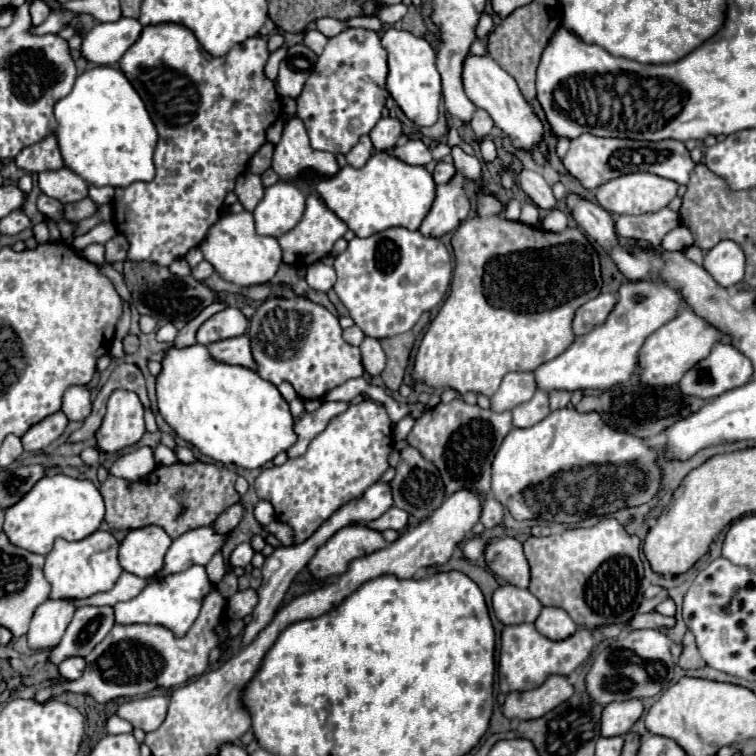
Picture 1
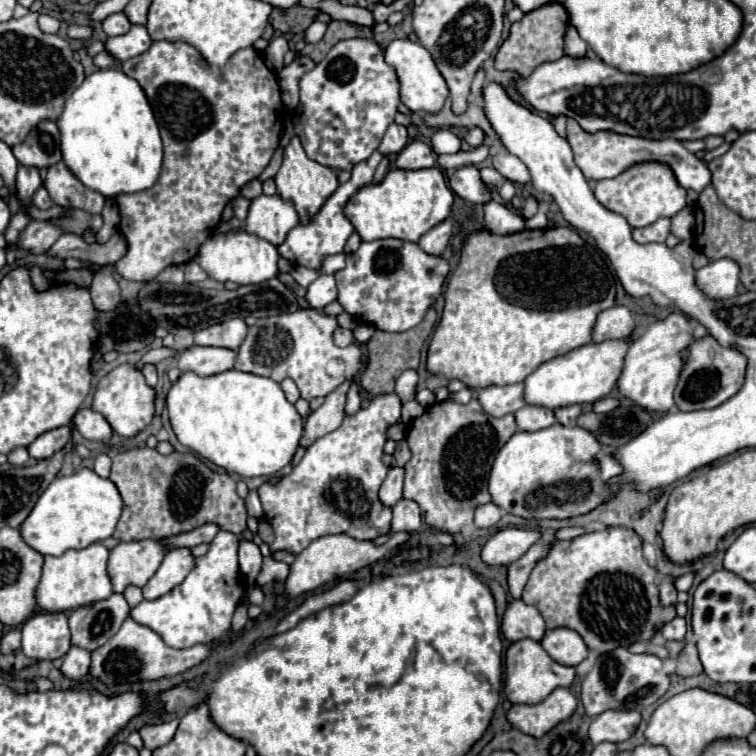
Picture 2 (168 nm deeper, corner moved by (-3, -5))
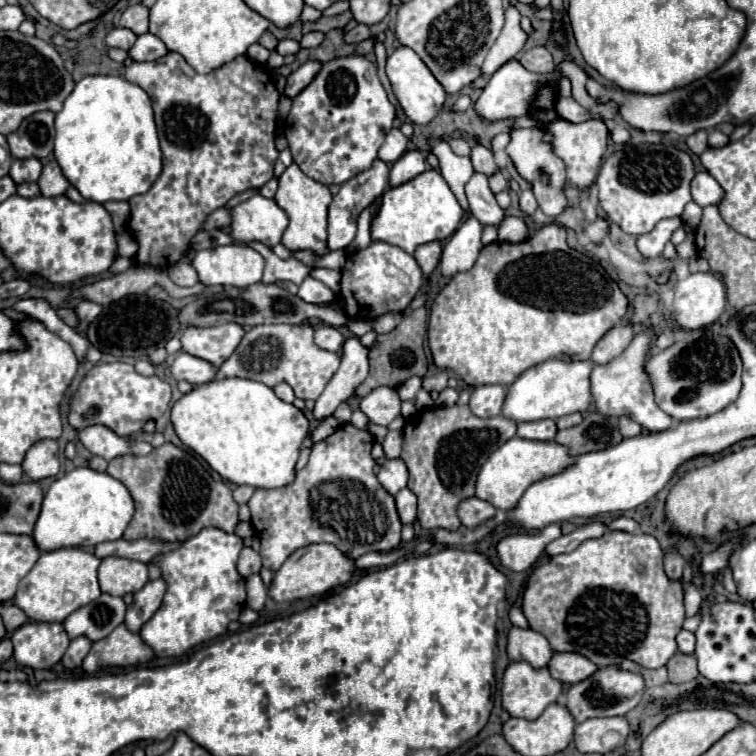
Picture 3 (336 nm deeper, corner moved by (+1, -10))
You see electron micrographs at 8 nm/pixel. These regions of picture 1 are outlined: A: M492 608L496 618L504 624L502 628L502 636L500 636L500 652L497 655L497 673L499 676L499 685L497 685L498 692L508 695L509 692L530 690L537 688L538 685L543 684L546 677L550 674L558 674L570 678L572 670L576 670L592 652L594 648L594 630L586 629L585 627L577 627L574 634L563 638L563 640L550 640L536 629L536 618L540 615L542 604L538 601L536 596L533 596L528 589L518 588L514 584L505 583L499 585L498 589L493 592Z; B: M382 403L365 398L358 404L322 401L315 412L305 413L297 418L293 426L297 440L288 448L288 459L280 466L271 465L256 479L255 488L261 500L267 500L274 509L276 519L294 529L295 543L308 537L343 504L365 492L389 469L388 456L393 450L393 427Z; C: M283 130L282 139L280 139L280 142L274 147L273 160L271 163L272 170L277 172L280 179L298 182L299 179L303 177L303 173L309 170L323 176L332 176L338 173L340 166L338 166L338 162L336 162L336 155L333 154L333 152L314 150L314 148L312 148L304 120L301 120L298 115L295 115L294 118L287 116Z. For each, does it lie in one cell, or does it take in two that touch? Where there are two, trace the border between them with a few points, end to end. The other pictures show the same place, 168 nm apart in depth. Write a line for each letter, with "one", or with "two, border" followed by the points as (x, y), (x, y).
A: two, border (532, 623), (524, 621), (522, 623), (504, 625)
B: two, border (349, 403), (343, 411), (338, 413), (325, 426), (301, 455), (288, 458)
C: one

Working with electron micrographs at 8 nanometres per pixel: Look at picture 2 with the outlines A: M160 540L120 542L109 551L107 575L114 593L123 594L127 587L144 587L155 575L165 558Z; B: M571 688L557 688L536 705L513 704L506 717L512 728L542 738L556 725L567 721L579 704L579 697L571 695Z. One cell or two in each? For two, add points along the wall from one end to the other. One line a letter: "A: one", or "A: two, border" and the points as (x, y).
A: one
B: one

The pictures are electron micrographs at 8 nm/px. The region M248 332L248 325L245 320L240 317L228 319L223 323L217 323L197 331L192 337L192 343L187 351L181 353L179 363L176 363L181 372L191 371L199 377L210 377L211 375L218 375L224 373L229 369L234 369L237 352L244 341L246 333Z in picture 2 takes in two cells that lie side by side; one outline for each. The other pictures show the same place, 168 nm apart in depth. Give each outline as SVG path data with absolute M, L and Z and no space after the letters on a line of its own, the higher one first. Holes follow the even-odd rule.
M235 317L197 331L192 337L192 343L203 347L222 347L238 351L247 332L248 325L245 320Z
M189 344L187 351L181 353L179 363L176 363L181 372L191 371L199 377L210 377L234 369L237 352L222 347L203 347Z

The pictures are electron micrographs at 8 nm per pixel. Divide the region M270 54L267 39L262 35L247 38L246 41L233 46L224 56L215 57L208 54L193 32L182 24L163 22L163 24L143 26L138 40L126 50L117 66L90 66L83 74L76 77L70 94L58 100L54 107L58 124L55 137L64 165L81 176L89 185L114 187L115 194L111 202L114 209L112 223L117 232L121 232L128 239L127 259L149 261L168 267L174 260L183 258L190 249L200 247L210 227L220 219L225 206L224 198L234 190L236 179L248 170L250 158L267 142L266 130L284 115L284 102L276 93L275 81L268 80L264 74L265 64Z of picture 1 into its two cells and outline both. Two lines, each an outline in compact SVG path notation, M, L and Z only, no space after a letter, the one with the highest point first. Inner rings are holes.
M163 22L163 24L143 26L138 40L122 55L117 66L125 74L126 79L132 84L133 88L138 91L138 95L142 98L147 112L150 114L150 119L154 123L158 133L157 148L154 151L155 176L153 180L151 182L133 182L133 184L129 184L126 187L116 187L114 198L111 202L114 209L112 223L114 223L117 232L121 232L128 239L129 248L127 259L133 261L149 261L168 267L174 260L183 258L190 249L200 247L210 227L220 219L225 206L224 198L226 198L230 191L234 190L236 179L248 170L250 158L267 142L266 130L284 115L284 102L276 93L275 81L268 80L264 74L265 64L270 54L267 39L262 35L256 35L253 38L247 38L246 41L240 42L240 44L236 44L224 56L211 56L200 45L200 42L198 42L196 36L194 36L189 28L182 26L182 24Z
M95 65L87 68L76 77L70 94L58 100L54 113L58 124L55 137L64 165L81 176L86 183L99 187L111 186L115 189L129 186L133 182L153 180L158 133L138 91L118 66Z

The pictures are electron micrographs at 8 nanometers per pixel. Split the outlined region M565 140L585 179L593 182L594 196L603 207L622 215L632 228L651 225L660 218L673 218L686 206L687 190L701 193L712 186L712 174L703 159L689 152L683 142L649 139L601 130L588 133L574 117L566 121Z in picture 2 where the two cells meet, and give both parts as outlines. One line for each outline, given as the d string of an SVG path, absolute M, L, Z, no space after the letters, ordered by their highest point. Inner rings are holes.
M568 117L566 121L565 140L569 143L573 150L574 162L583 172L585 179L589 182L597 182L600 179L617 177L635 163L657 161L667 163L677 182L684 189L692 189L696 193L701 193L709 186L712 186L712 174L707 167L707 163L703 159L699 159L694 152L689 152L683 145L683 142L672 139L649 139L646 137L636 137L632 135L624 135L614 133L609 130L601 130L595 133L588 133L581 128L574 117Z
M648 161L630 165L617 177L600 179L593 185L594 196L603 207L622 215L632 228L651 225L660 218L673 218L686 206L687 190L677 182L667 163Z

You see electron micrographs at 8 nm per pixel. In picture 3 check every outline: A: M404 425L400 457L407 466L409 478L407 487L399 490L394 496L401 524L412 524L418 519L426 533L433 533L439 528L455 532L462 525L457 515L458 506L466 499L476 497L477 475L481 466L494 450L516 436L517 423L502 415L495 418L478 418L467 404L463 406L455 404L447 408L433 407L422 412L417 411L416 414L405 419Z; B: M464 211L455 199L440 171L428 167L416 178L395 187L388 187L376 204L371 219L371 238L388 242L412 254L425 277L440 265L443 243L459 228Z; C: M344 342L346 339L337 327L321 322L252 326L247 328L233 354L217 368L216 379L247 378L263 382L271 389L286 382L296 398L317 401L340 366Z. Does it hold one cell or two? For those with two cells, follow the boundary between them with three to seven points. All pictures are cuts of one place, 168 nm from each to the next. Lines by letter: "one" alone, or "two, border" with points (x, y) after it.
A: two, border (407, 487), (417, 501), (417, 518)
B: two, border (442, 244), (437, 240), (426, 241), (413, 254)
C: two, border (314, 324), (314, 341), (324, 349), (340, 353)

